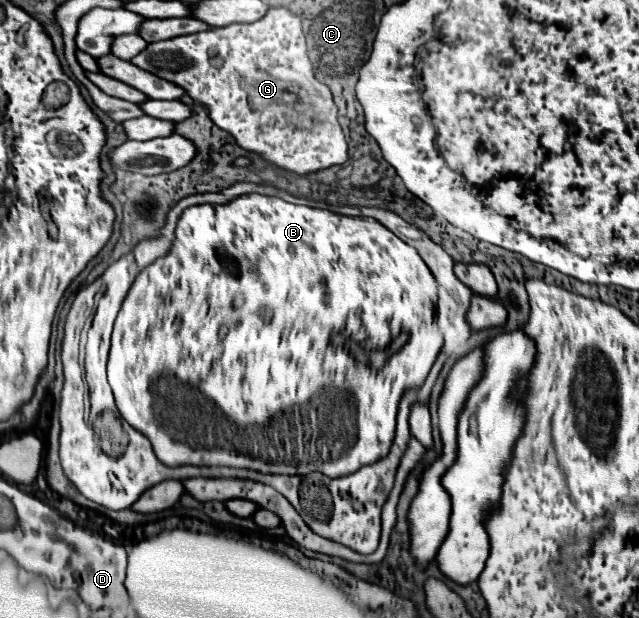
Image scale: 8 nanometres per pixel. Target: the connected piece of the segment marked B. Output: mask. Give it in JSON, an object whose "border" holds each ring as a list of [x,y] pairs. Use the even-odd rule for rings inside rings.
{"border":[[[248,194],[226,206],[202,204],[184,210],[176,226],[176,240],[172,244],[172,250],[164,258],[158,258],[154,264],[150,264],[138,274],[136,282],[132,284],[122,304],[122,310],[116,318],[114,332],[112,332],[108,382],[112,386],[120,416],[134,430],[142,432],[152,442],[156,458],[166,466],[186,466],[186,464],[230,466],[230,468],[256,470],[262,474],[286,474],[286,476],[306,476],[312,472],[320,472],[324,476],[338,478],[344,474],[352,474],[364,464],[372,464],[380,460],[380,456],[388,454],[388,448],[392,446],[392,432],[396,428],[396,404],[400,402],[400,396],[404,394],[406,388],[414,388],[424,382],[424,376],[428,376],[440,348],[442,348],[442,336],[440,330],[436,328],[436,280],[432,272],[428,272],[428,266],[422,264],[420,256],[416,256],[414,248],[400,242],[398,236],[388,232],[382,224],[376,224],[376,220],[338,216],[328,210],[288,204],[282,202],[280,198]],[[350,340],[354,340],[358,346],[362,346],[368,352],[378,352],[382,356],[380,360],[384,360],[382,366],[380,364],[378,368],[372,366],[370,358],[366,362],[358,362],[350,354],[350,348],[354,344]],[[270,380],[274,380],[274,398],[284,398],[284,400],[254,400],[254,394],[250,392],[270,392]],[[254,422],[256,424],[270,422],[266,430],[268,442],[262,444],[266,446],[270,444],[268,450],[274,452],[274,456],[286,456],[288,448],[294,448],[298,452],[296,456],[306,456],[306,446],[308,450],[312,450],[310,456],[302,458],[302,462],[278,462],[278,464],[270,464],[260,458],[246,456],[244,440],[238,440],[240,438],[238,430],[242,432],[246,430],[246,426],[252,428]]]}

